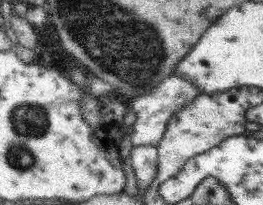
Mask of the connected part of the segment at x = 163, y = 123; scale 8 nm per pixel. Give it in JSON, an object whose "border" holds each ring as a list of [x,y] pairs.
{"border":[[[172,75],[161,81],[161,84],[157,85],[155,89],[134,98],[129,106],[131,113],[129,122],[132,126],[130,136],[132,137],[133,147],[157,146],[161,142],[171,117],[182,107],[188,106],[200,94],[200,89],[193,87],[193,83],[185,81],[183,77]]]}

